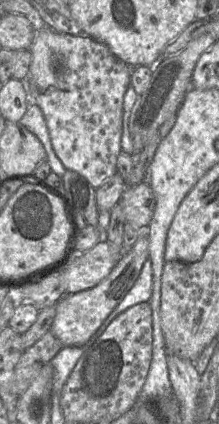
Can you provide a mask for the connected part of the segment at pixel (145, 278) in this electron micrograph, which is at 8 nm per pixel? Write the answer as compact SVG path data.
M148 259L140 272L140 275L133 285L133 287L126 294L124 299L119 303L119 305L112 311L112 313L107 317L99 329L94 333L89 342L94 342L109 326L109 324L123 311L129 307L142 302L149 302L152 296L153 287L153 271L152 262Z

